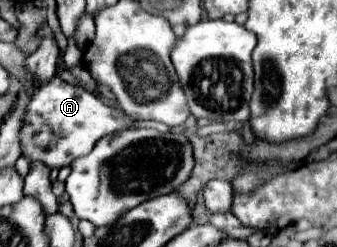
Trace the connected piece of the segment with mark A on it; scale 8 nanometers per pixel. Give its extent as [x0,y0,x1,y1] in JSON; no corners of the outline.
[21,77,141,169]

